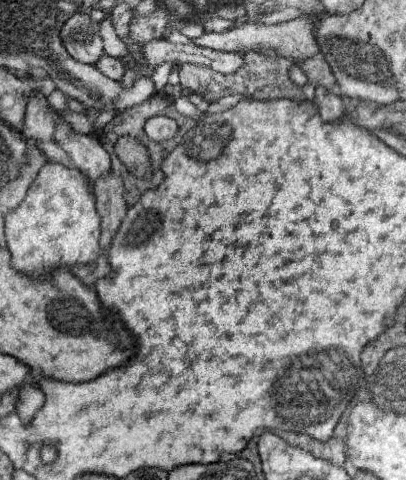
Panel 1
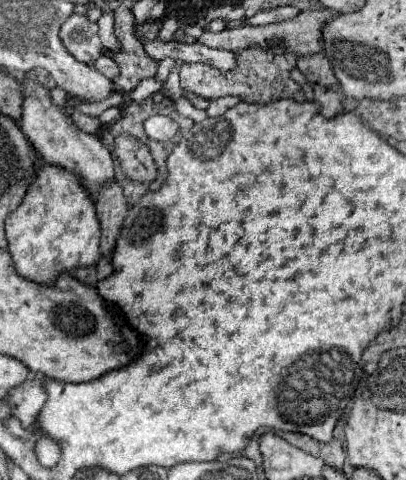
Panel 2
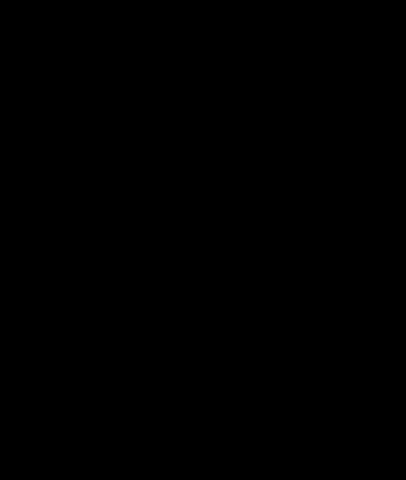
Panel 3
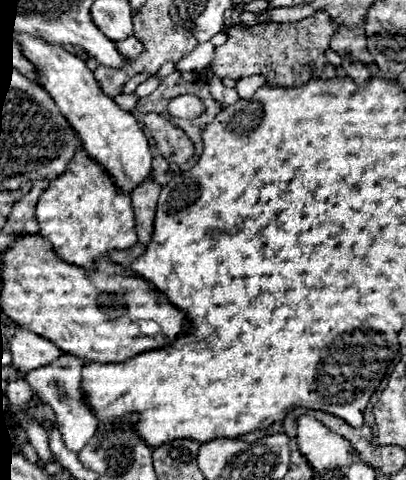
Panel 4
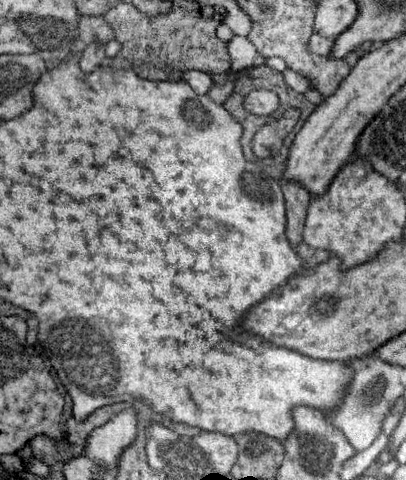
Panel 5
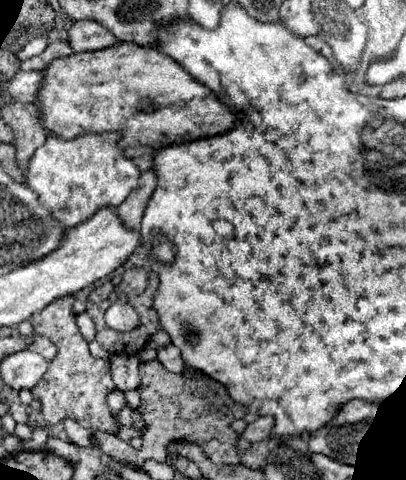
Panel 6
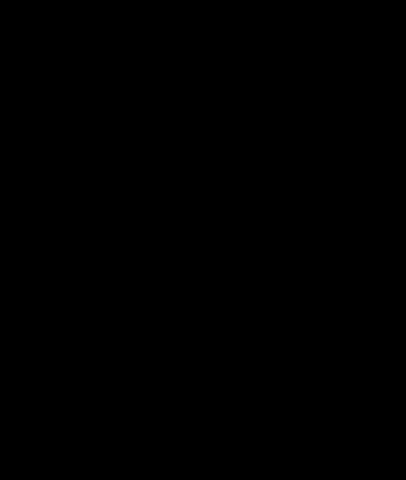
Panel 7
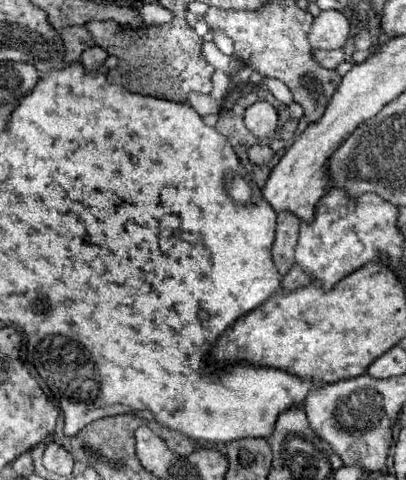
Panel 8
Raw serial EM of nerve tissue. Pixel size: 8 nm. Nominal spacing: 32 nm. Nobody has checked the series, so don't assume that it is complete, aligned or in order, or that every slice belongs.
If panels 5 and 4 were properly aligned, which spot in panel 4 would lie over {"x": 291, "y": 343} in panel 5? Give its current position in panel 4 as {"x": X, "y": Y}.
{"x": 146, "y": 346}

